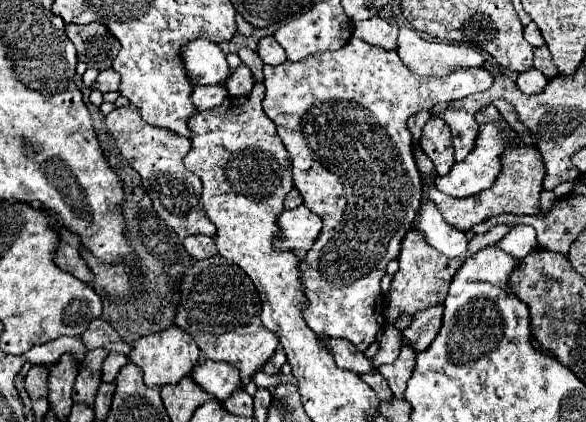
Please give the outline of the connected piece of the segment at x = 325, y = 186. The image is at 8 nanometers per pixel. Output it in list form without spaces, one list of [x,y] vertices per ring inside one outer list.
[[[349,40],[341,50],[337,52],[329,52],[329,54],[317,54],[317,58],[309,58],[305,62],[283,62],[279,66],[265,66],[265,98],[263,98],[263,112],[275,122],[279,138],[283,140],[291,162],[293,162],[293,184],[295,188],[301,192],[305,204],[323,218],[323,230],[319,234],[319,238],[315,240],[315,244],[311,246],[311,250],[307,252],[307,256],[301,260],[301,272],[303,272],[303,292],[309,300],[309,308],[305,310],[305,320],[307,324],[321,336],[327,338],[347,338],[349,342],[353,342],[359,350],[367,350],[369,344],[375,340],[376,334],[383,328],[385,316],[383,316],[383,292],[379,288],[379,280],[385,274],[385,266],[389,260],[395,260],[401,252],[401,240],[405,238],[407,230],[411,228],[415,214],[421,206],[421,198],[423,197],[422,179],[419,176],[419,170],[415,166],[415,158],[413,158],[413,150],[411,150],[411,134],[407,130],[407,118],[411,114],[417,114],[421,110],[429,110],[431,106],[439,104],[439,102],[451,102],[457,98],[465,98],[469,94],[477,94],[483,90],[491,88],[493,76],[487,68],[477,68],[477,70],[459,70],[457,74],[453,74],[453,78],[445,78],[445,82],[417,82],[417,78],[413,78],[413,74],[409,74],[409,70],[405,70],[405,66],[401,66],[401,60],[397,58],[397,52],[385,52],[383,48],[377,46],[369,46],[363,40]]]

